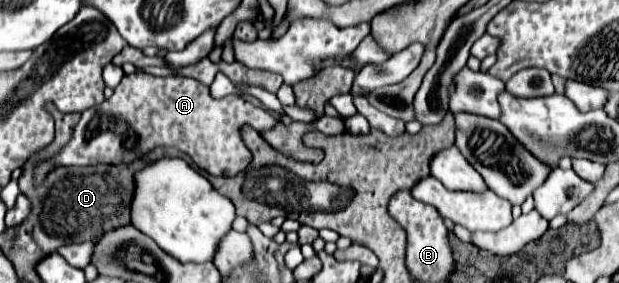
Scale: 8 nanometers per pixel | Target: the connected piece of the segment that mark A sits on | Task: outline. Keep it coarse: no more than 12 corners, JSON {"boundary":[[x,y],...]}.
{"boundary":[[125,75],[39,165],[129,163],[169,145],[221,177],[241,125],[275,125],[189,77]]}

